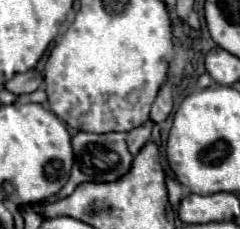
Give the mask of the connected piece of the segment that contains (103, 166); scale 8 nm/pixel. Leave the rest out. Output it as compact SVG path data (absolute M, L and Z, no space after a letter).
M77 132L71 140L73 144L73 152L75 152L75 164L71 170L71 176L65 184L65 188L61 188L61 192L57 196L51 196L47 200L47 204L57 202L65 196L69 196L81 182L113 182L117 178L121 178L129 166L131 166L131 152L127 150L125 144L125 132L109 132L109 134L91 134L91 132Z

